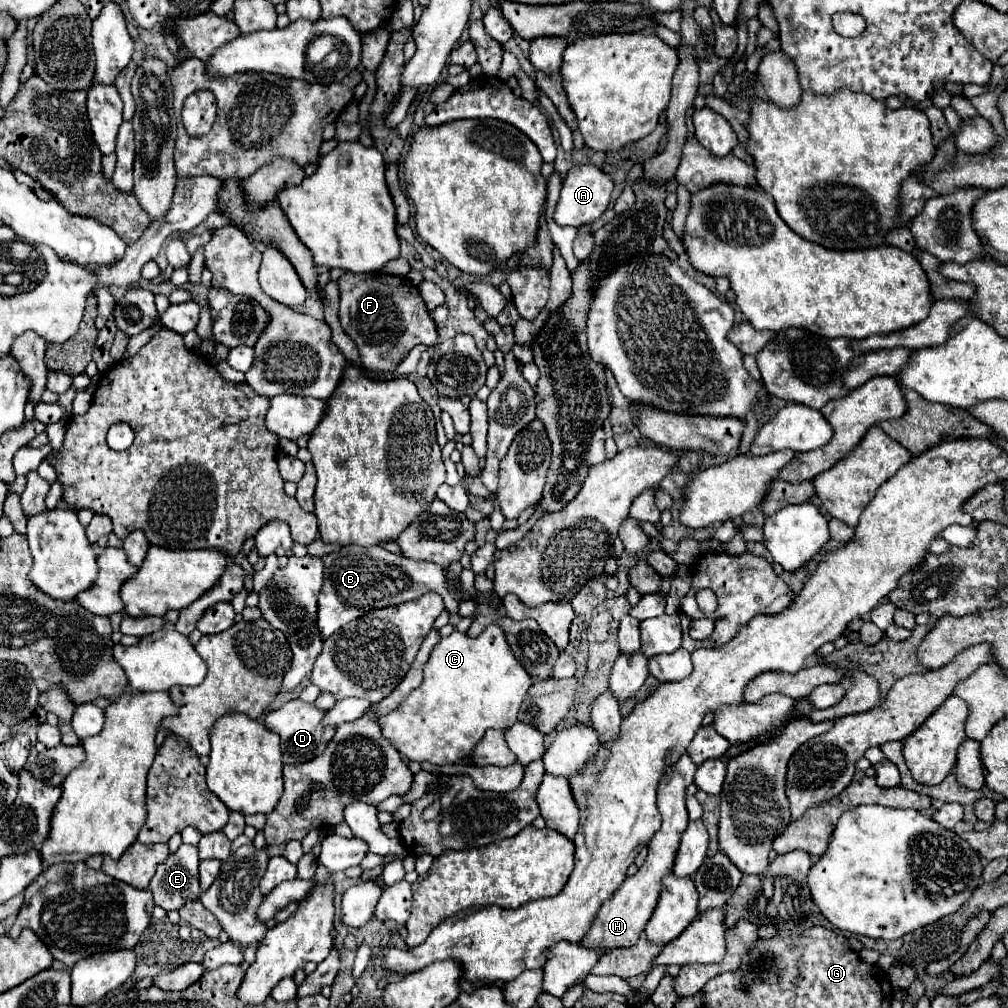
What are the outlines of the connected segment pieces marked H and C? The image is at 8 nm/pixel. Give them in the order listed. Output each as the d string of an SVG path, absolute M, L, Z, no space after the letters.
M683 753L673 765L669 765L665 775L661 777L659 787L657 787L657 807L663 815L663 825L649 841L649 845L647 845L649 855L647 855L645 863L639 867L639 871L633 877L627 877L625 883L617 889L617 893L609 901L605 901L605 905L601 905L597 921L593 923L593 929L585 935L585 939L581 939L583 945L609 951L613 947L631 947L637 943L639 933L645 929L645 925L651 919L655 905L659 901L661 881L663 881L663 877L667 877L673 871L677 845L681 843L681 833L685 833L687 823L689 823L687 805L685 805L685 801L687 801L685 789L693 783L695 769L697 769L697 765L691 761L689 753Z
M489 625L477 639L455 629L435 645L425 663L421 687L395 711L377 715L377 723L381 735L409 761L427 761L435 767L461 763L487 729L505 729L517 721L517 711L531 685L533 679L513 657L505 633L497 625Z

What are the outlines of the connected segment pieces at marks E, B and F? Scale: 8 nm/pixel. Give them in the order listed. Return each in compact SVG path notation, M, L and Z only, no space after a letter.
M181 843L175 853L157 865L149 889L155 905L165 911L179 911L187 901L201 897L199 857L195 845Z
M351 545L325 555L323 563L325 563L325 577L317 599L317 629L323 641L329 635L333 635L339 627L343 627L347 621L353 621L365 615L367 611L399 605L415 597L421 597L427 591L439 593L449 613L455 615L459 613L459 601L455 601L445 587L443 569L431 561L397 557L379 545L367 549Z
M343 273L337 281L341 303L339 321L343 331L355 341L361 361L373 371L395 371L403 357L415 345L433 347L439 339L439 329L433 323L419 289L407 277L389 273Z

